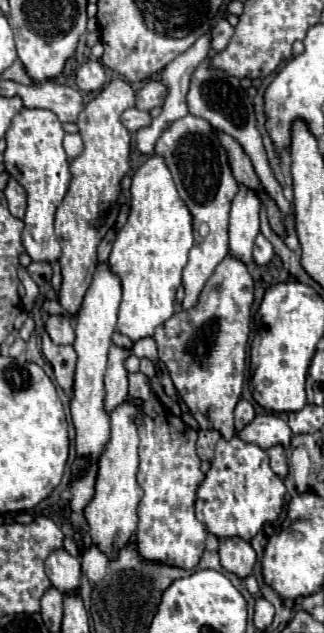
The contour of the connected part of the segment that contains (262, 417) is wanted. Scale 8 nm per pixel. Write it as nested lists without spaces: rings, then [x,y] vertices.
[[[258,414],[242,432],[238,432],[238,436],[244,442],[260,446],[262,450],[268,450],[268,448],[272,448],[276,444],[288,448],[290,438],[292,438],[292,430],[276,414]]]

